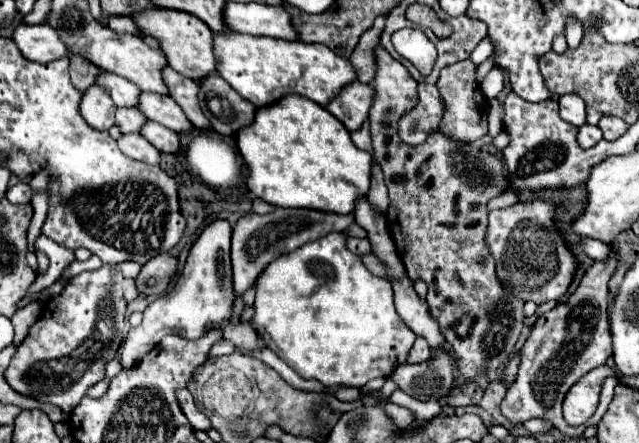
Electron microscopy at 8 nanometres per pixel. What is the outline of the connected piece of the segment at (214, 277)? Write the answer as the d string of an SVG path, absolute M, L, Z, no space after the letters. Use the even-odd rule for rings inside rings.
M216 219L212 221L198 237L198 241L192 245L190 255L186 259L186 267L174 285L174 289L166 295L154 301L144 311L144 321L140 327L130 329L128 339L120 347L122 365L124 369L134 367L146 353L150 353L162 337L168 333L180 333L180 337L186 339L198 339L206 333L206 329L218 329L218 325L226 325L222 331L222 339L230 341L236 349L250 353L256 349L262 349L258 335L254 333L254 327L250 323L230 323L232 317L232 305L234 305L234 287L232 287L232 267L230 267L230 223ZM218 263L224 263L224 277L218 275Z

